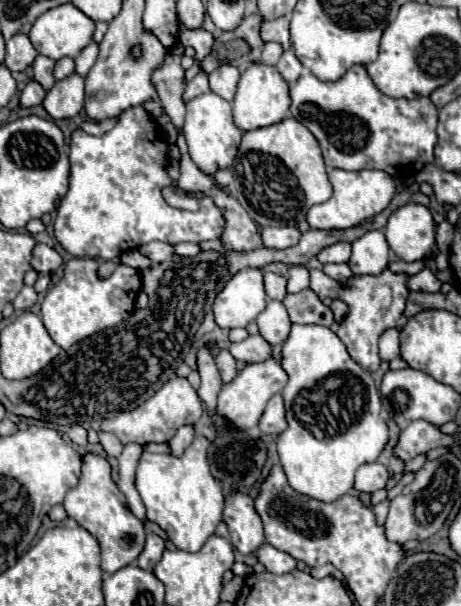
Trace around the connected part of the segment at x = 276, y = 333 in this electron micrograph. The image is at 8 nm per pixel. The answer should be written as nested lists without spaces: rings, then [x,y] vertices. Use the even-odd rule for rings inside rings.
[[[268,301],[266,309],[258,315],[256,319],[260,335],[270,343],[270,345],[282,345],[290,333],[290,317],[284,309],[282,303]]]

